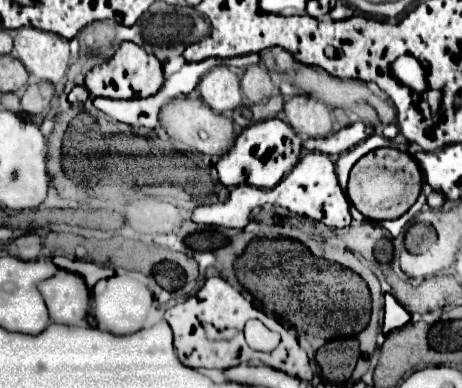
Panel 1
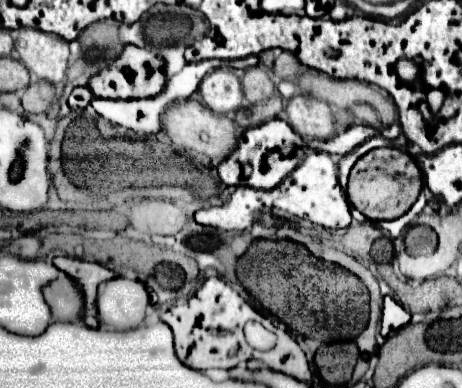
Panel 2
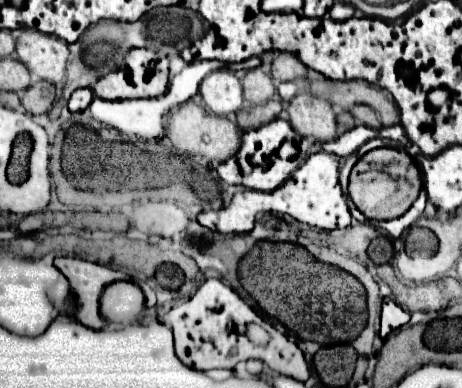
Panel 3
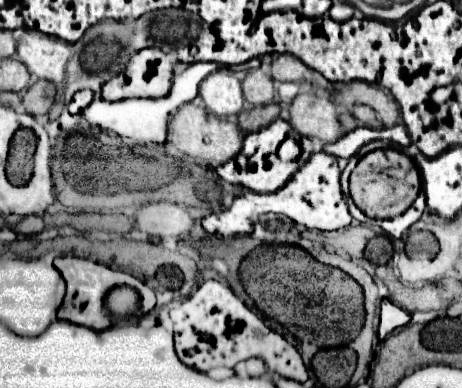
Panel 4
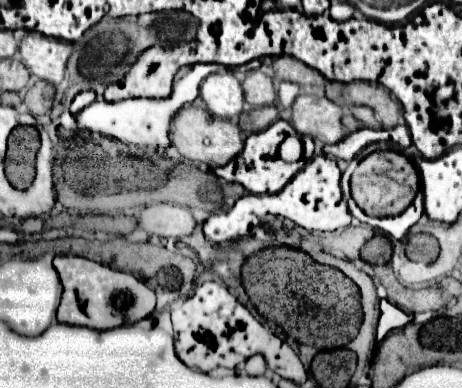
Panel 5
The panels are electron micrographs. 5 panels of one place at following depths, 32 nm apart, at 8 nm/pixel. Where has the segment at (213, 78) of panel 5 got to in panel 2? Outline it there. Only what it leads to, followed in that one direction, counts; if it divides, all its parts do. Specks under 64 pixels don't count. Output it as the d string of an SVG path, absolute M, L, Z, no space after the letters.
M216 68L208 76L204 76L204 80L200 82L200 94L204 98L204 104L216 114L238 110L244 98L238 76L228 68Z

